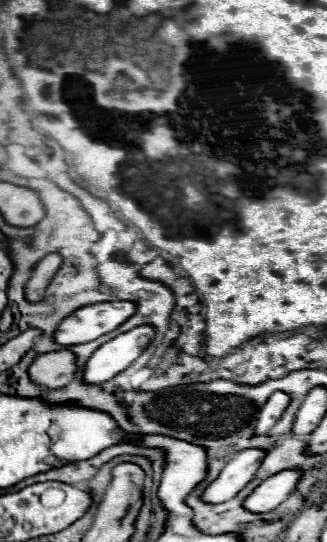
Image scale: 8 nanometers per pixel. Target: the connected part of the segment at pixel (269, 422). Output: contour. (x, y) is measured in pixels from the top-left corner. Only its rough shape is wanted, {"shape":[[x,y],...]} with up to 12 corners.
{"shape":[[274,393],[260,409],[254,433],[268,433],[284,413],[290,397]]}

